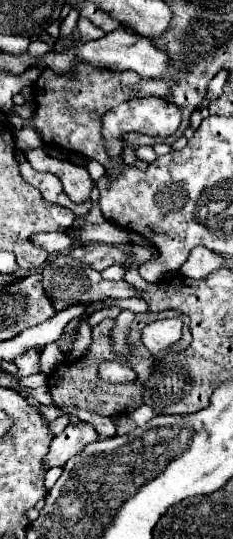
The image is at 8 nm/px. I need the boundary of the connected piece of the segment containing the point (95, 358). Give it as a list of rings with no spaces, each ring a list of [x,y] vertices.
[[[115,319],[101,321],[93,329],[93,341],[91,341],[91,347],[89,347],[89,355],[85,359],[63,363],[59,369],[55,369],[55,373],[51,373],[49,389],[51,389],[53,401],[59,407],[73,405],[73,407],[87,409],[87,411],[93,411],[93,413],[105,415],[105,417],[127,415],[127,413],[131,413],[133,409],[139,407],[139,399],[141,399],[141,383],[139,381],[137,383],[125,383],[125,385],[107,385],[107,383],[99,381],[99,377],[97,377],[97,365],[105,359],[115,359],[113,341],[111,341],[113,325],[115,325]]]

